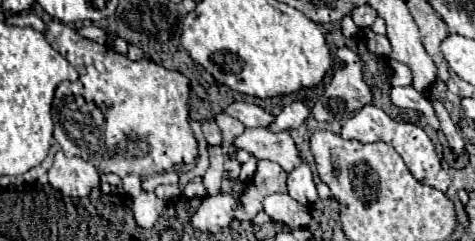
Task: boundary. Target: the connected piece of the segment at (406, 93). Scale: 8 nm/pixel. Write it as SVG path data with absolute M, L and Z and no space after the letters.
M412 85L410 87L392 87L390 98L394 105L398 105L402 109L420 109L428 127L434 131L440 129L440 123L438 123L434 109L432 109L432 103L428 99L424 99Z

